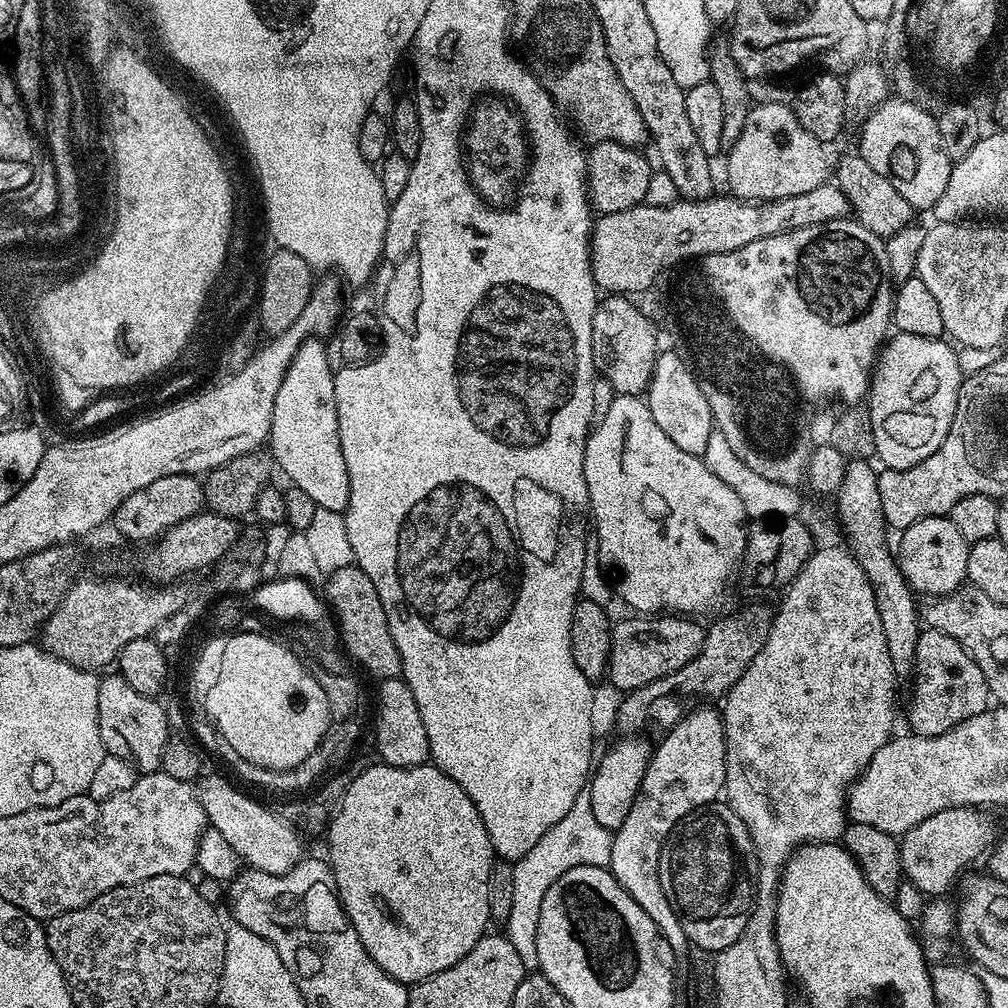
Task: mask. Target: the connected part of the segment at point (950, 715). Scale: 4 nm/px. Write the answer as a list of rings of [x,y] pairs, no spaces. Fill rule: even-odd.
[[[928,628],[921,631],[916,651],[916,693],[908,708],[908,724],[918,736],[937,736],[978,714],[989,711],[988,680],[978,662],[950,634]]]

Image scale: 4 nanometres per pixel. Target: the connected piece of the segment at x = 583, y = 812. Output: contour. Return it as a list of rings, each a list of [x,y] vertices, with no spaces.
[[[585,790],[578,794],[578,798],[574,798],[574,806],[570,806],[566,818],[550,826],[550,830],[538,838],[538,843],[522,859],[512,864],[513,910],[507,916],[506,925],[512,944],[520,949],[525,969],[538,969],[538,910],[542,910],[542,898],[546,898],[546,890],[550,890],[550,886],[554,886],[554,882],[558,882],[566,870],[574,870],[574,866],[608,868],[611,845],[612,832],[598,826],[598,818],[594,818],[594,810],[590,806],[590,794]]]

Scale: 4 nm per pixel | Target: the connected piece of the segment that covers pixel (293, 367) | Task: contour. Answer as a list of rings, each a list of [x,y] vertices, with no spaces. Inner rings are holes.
[[[320,338],[304,340],[298,346],[298,354],[290,362],[286,370],[286,378],[282,378],[282,386],[278,386],[278,398],[274,398],[274,414],[268,440],[270,455],[275,467],[288,475],[287,483],[293,488],[302,490],[308,497],[314,498],[317,508],[343,512],[350,502],[350,478],[346,470],[346,458],[342,454],[342,442],[338,434],[338,410],[334,402],[334,367],[328,361],[328,352],[324,349],[325,341]]]

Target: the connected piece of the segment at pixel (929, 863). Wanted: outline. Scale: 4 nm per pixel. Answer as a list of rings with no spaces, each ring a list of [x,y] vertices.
[[[980,806],[938,810],[938,814],[930,814],[926,822],[918,822],[918,826],[904,833],[898,840],[903,879],[909,884],[918,886],[918,890],[922,890],[925,897],[947,897],[949,895],[947,892],[951,888],[953,891],[957,881],[972,868],[971,864],[980,855],[983,857],[998,839],[996,824],[988,812],[991,811]]]

